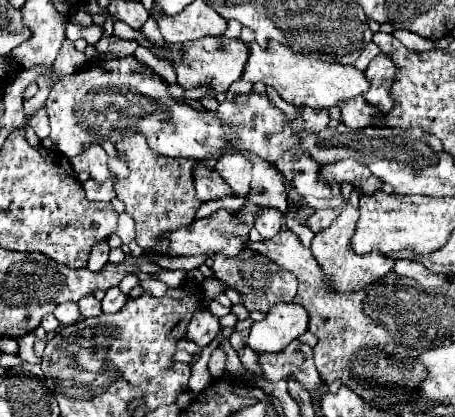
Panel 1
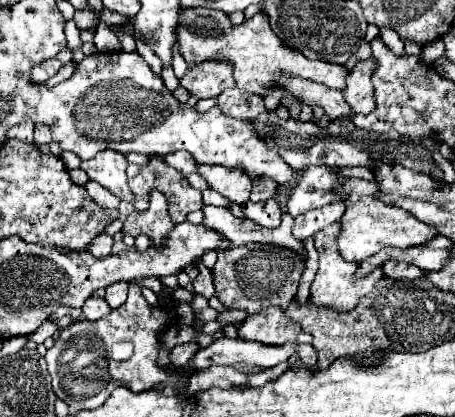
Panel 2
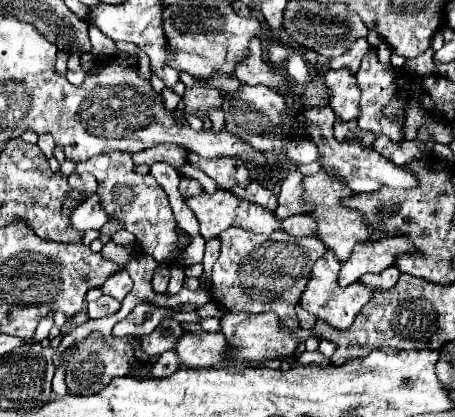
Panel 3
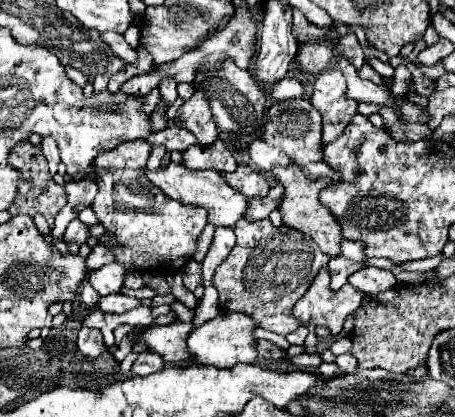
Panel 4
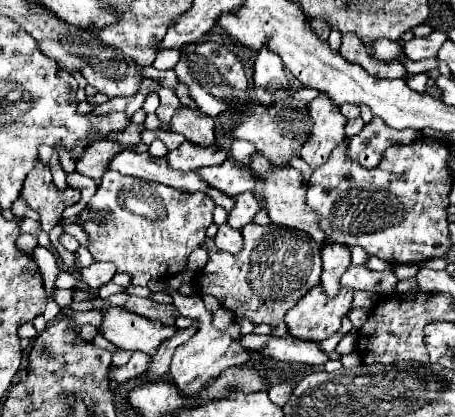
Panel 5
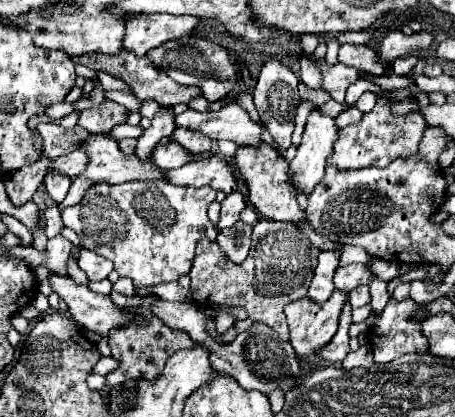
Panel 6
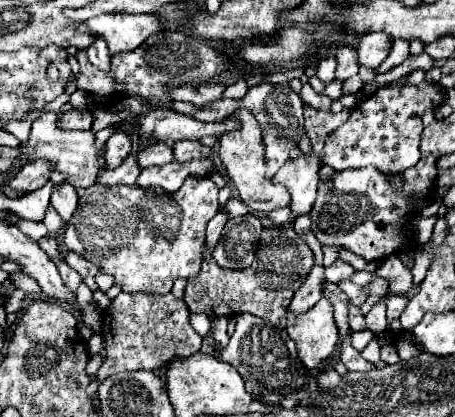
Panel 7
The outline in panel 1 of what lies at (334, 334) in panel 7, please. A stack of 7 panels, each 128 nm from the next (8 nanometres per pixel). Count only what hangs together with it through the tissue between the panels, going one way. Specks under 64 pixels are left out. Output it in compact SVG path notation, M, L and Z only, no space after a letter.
M346 206L336 218L334 222L318 232L312 240L312 252L316 256L316 260L322 264L326 276L330 278L332 282L332 288L338 290L338 292L356 292L356 288L364 288L368 286L370 282L386 276L392 268L394 268L394 260L392 258L386 258L382 252L368 252L368 254L356 254L350 246L350 240L354 236L354 230L356 230L356 222L358 222L360 214L354 206Z

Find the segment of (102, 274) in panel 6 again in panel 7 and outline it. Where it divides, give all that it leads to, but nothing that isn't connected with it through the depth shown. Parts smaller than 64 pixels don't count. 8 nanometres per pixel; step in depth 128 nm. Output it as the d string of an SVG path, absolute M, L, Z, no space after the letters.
M68 252L68 254L66 254L66 262L68 262L68 266L74 268L82 278L102 274L102 268L100 268L100 266L88 262L88 260L86 260L82 254L78 254L78 252Z

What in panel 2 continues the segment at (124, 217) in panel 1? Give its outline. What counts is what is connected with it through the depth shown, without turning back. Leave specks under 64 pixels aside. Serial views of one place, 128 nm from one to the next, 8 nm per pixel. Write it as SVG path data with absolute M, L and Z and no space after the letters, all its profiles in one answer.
M160 192L150 194L150 208L146 212L134 212L126 218L122 232L132 236L146 234L154 244L162 244L164 236L174 228L168 216L168 202Z

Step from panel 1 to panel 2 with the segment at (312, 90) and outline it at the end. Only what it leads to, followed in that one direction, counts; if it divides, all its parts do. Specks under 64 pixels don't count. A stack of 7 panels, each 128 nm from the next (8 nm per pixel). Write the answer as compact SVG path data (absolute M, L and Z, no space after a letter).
M182 8L178 22L180 26L176 32L178 32L180 54L184 56L184 60L188 64L200 60L232 60L236 86L244 92L264 96L264 90L280 86L282 76L312 80L334 90L346 88L346 76L348 76L346 66L310 60L300 52L282 46L280 38L270 30L268 18L262 12L240 26L230 26L230 20L224 12L206 10L206 8Z

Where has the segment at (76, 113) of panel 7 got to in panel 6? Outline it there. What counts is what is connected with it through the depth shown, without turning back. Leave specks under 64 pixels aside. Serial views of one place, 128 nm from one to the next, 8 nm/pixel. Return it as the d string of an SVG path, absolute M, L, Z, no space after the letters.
M104 100L98 106L86 108L80 114L78 124L88 132L104 134L104 132L110 132L114 126L124 124L126 118L128 118L128 110L124 106L120 106L116 102L110 102L110 100Z

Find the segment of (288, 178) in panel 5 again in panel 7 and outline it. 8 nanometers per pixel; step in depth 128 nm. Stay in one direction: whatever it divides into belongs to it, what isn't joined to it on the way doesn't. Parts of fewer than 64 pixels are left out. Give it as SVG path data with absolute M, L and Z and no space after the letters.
M242 108L242 110L236 110L236 116L240 116L240 120L244 120L244 130L230 132L228 136L220 136L220 160L222 160L230 180L234 182L240 200L246 206L250 206L254 212L264 212L264 214L268 214L276 208L290 206L290 194L284 188L284 184L276 184L264 176L264 168L266 168L264 142L262 142L262 130L260 130L254 114L248 112L246 108Z

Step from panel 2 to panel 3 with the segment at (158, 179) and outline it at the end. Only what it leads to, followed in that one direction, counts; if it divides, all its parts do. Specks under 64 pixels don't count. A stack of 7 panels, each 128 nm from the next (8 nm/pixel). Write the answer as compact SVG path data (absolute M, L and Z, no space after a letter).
M181 176L179 191L183 198L190 198L202 192L202 187L199 182L187 176Z

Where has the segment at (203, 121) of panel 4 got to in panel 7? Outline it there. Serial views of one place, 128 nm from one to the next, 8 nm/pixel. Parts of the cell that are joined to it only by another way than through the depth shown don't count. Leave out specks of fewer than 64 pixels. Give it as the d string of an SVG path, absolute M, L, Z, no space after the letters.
M178 140L174 144L174 156L178 162L188 162L194 158L208 158L210 148L200 144L198 140Z

